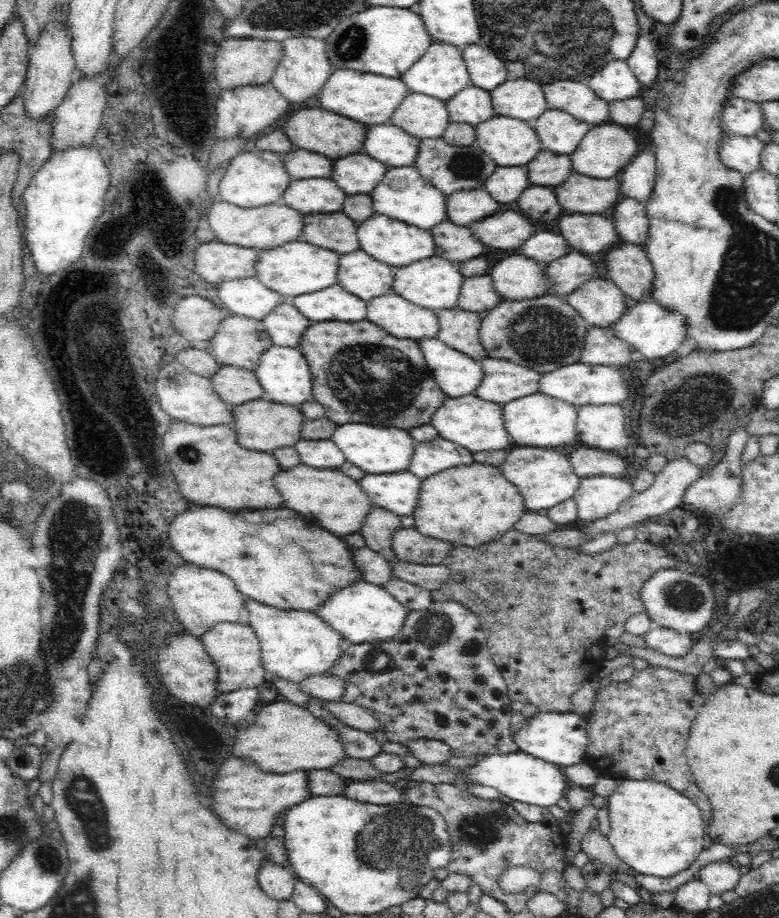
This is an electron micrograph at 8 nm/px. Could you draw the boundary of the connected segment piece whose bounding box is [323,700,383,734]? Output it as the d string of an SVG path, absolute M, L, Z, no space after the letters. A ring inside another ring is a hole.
M325 701L323 704L326 710L332 713L338 720L341 720L345 725L351 726L356 730L362 730L365 733L374 733L381 730L379 720L376 720L375 714L369 709L357 704L340 701Z

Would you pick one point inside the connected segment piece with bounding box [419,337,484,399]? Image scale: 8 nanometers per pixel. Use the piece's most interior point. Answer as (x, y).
(457, 375)

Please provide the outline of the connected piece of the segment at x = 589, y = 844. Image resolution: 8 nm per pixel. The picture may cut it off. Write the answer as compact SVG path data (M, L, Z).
M588 828L586 835L581 837L580 847L582 847L581 851L586 853L590 859L602 861L626 875L632 875L634 872L618 858L613 847L609 844L608 836L601 834L599 829Z

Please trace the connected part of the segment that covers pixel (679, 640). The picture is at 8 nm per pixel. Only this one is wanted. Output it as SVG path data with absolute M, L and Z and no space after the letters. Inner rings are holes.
M654 627L643 637L646 647L674 658L683 657L694 646L690 633L681 633L666 627Z

